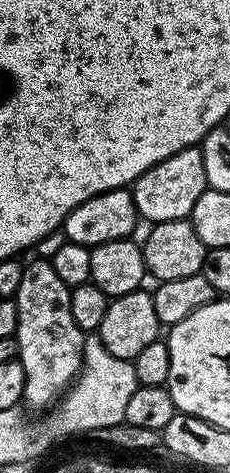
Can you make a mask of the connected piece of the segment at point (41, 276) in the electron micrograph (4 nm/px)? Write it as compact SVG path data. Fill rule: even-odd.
M51 261L28 262L22 272L22 284L16 293L18 328L16 343L20 353L19 361L26 372L24 402L44 412L60 401L65 390L76 381L84 359L85 331L74 324L70 313L70 288L58 280Z

